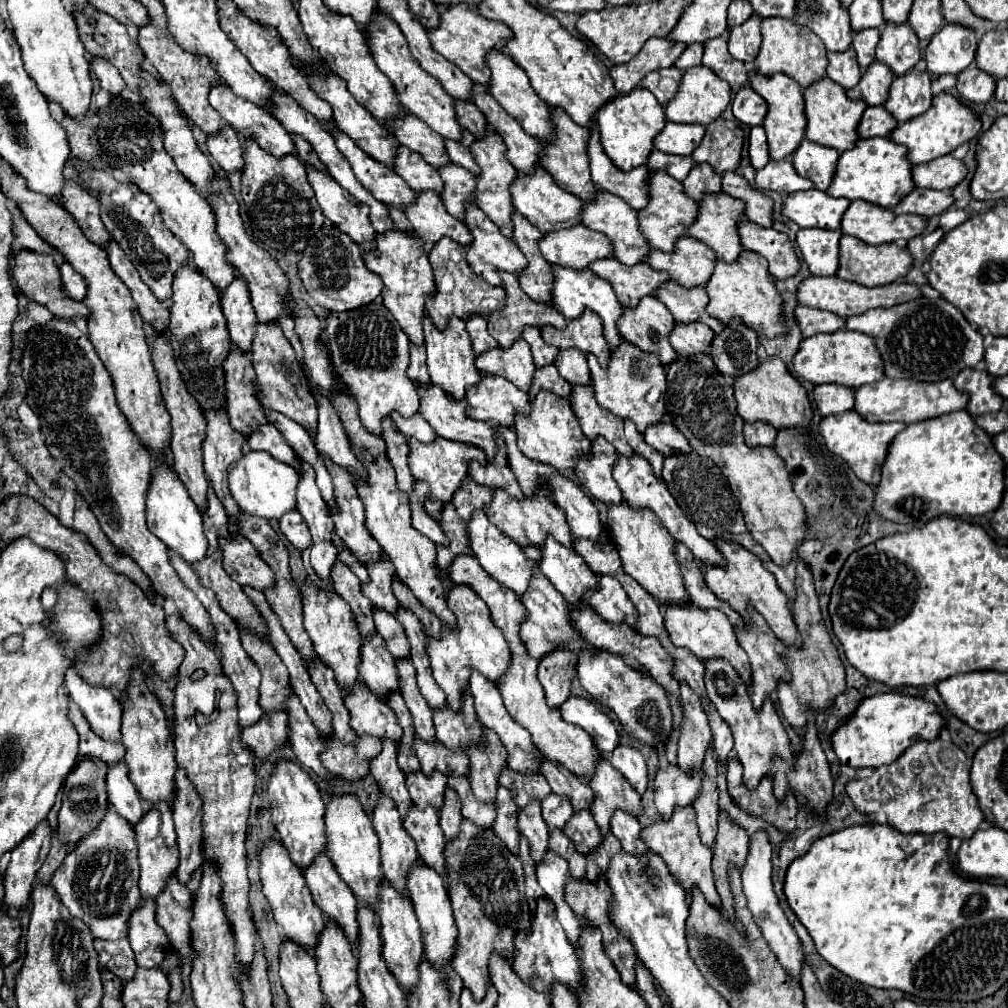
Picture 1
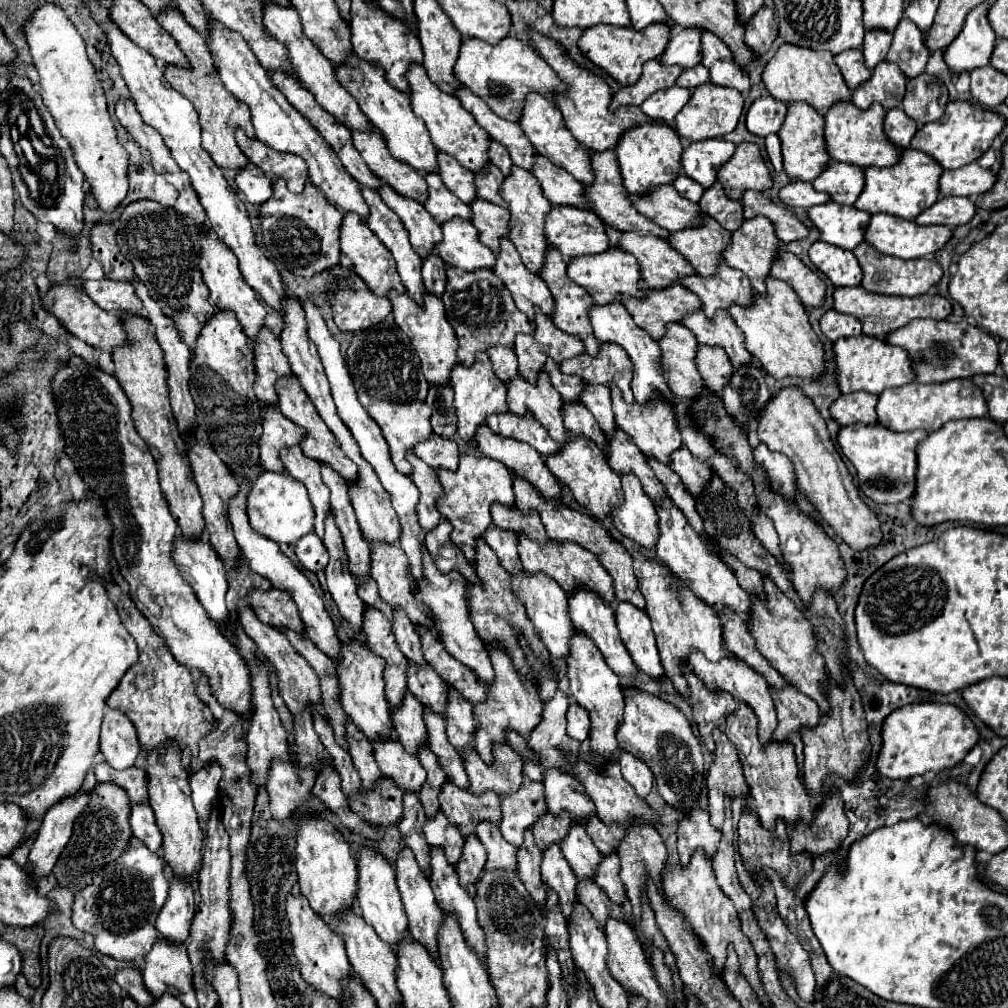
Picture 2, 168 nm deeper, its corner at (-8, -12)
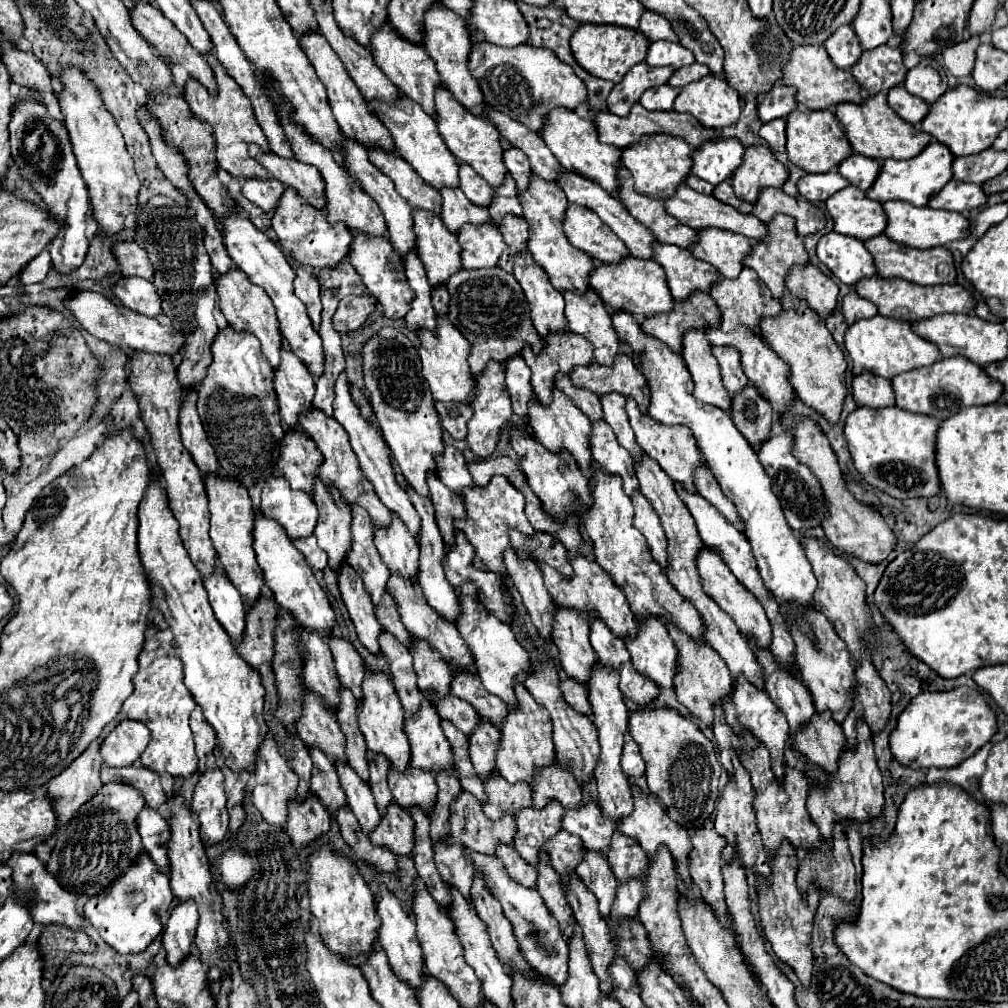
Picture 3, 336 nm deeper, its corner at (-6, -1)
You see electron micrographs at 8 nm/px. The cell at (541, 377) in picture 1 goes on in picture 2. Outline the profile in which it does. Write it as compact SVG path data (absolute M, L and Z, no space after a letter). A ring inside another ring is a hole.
M563 403L563 421L567 431L571 431L573 435L581 433L603 449L605 435L597 421L593 419L593 415L581 403Z

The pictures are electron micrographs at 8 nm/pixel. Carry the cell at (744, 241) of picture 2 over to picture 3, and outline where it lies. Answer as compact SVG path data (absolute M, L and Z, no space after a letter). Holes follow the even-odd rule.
M777 214L777 216L773 218L773 222L767 224L767 228L769 228L767 240L763 240L761 244L757 244L757 246L753 248L753 254L749 254L749 256L745 258L745 264L747 264L747 268L753 268L753 270L757 272L757 276L769 286L773 298L783 300L787 274L791 272L791 268L793 268L795 264L809 264L809 254L807 254L805 246L803 246L801 236L799 236L797 230L795 230L795 220L793 220L791 216Z

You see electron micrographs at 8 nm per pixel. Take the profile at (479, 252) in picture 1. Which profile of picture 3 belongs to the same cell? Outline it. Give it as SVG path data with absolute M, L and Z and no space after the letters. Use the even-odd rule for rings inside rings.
M521 252L515 256L513 276L517 278L527 296L533 326L543 340L553 332L569 330L563 314L563 294L549 284L549 276L545 276L541 266L537 266L529 252Z

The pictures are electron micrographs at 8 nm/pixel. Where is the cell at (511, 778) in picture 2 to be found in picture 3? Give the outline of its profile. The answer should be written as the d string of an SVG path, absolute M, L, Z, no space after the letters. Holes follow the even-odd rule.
M493 774L489 780L485 780L485 792L489 802L483 806L483 812L489 816L489 820L499 820L503 814L513 816L517 808L529 808L533 804L529 784L509 784L507 780L501 780L499 774Z

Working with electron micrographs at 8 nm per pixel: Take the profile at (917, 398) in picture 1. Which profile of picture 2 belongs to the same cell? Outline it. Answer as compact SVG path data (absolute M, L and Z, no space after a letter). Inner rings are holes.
M955 379L955 381L939 383L939 385L907 383L903 387L883 391L883 395L879 395L879 401L877 401L877 417L879 417L877 423L891 431L923 429L927 433L933 433L949 421L985 417L985 415L987 415L985 397L981 389L973 385L971 379Z

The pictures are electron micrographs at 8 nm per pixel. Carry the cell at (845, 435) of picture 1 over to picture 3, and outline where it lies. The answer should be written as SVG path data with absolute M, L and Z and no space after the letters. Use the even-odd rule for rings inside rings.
M897 406L891 408L857 408L849 414L845 422L845 438L849 442L849 452L853 456L853 464L863 480L881 492L893 498L931 498L941 492L941 484L937 480L937 462L935 462L935 436L939 428L939 420L925 414L911 414Z

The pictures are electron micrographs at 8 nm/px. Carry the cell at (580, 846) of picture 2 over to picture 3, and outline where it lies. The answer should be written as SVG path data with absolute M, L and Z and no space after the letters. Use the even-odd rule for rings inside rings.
M585 850L583 862L577 866L575 872L585 884L585 888L595 894L601 916L609 920L609 910L617 894L617 880L609 868L609 862L601 854Z

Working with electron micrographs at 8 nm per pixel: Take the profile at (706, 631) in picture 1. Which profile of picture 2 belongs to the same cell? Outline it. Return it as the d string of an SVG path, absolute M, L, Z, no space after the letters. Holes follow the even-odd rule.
M691 651L689 659L687 659L689 667L693 669L693 673L703 681L707 683L709 687L715 687L715 689L721 689L721 691L727 691L731 693L735 699L741 699L743 703L751 705L757 719L759 719L759 739L763 743L771 741L771 733L773 729L777 727L777 717L775 717L775 707L773 707L773 699L769 695L769 685L767 681L757 673L753 671L753 667L747 667L747 663L741 663L739 657L733 657L733 655L725 655L719 663L711 663L701 651Z

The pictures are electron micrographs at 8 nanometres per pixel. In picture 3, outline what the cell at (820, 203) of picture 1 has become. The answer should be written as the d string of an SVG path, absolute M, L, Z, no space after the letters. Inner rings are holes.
M855 186L839 190L825 204L835 220L835 232L839 234L869 240L885 232L887 216L881 202L869 200L867 194Z

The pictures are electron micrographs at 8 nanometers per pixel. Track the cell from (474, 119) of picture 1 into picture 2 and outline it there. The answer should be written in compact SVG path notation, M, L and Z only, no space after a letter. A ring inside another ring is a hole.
M489 139L489 159L503 171L503 175L509 175L509 169L513 165L511 157L509 157L507 149L503 145L499 145L495 139Z

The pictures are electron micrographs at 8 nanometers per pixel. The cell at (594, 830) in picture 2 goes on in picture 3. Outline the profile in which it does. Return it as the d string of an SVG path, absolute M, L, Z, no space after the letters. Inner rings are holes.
M615 832L611 840L611 852L609 852L609 864L619 882L625 880L643 880L645 878L645 864L647 864L647 854L643 848L637 844L637 840Z

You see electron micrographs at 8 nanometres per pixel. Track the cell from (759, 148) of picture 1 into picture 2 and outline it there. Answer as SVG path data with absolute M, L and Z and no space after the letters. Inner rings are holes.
M767 135L765 137L765 149L767 149L767 155L769 155L769 161L771 161L773 169L781 171L783 165L781 165L781 143L779 143L779 137L777 135Z

